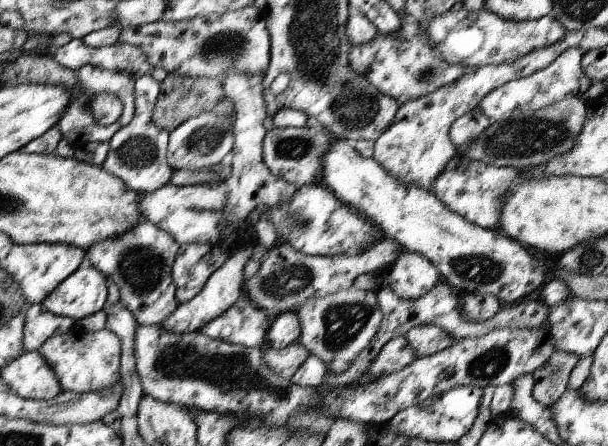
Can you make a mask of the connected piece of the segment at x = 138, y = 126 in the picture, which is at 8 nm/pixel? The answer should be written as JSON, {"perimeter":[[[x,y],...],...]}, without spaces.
{"perimeter":[[[149,71],[135,80],[133,119],[108,141],[109,153],[101,166],[106,172],[123,180],[134,192],[150,194],[169,184],[173,175],[166,156],[170,132],[152,122],[152,113],[161,91],[160,83]]]}

